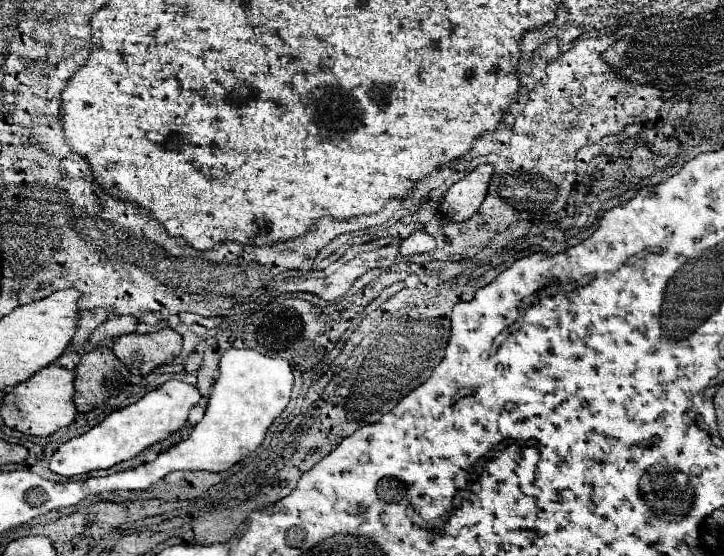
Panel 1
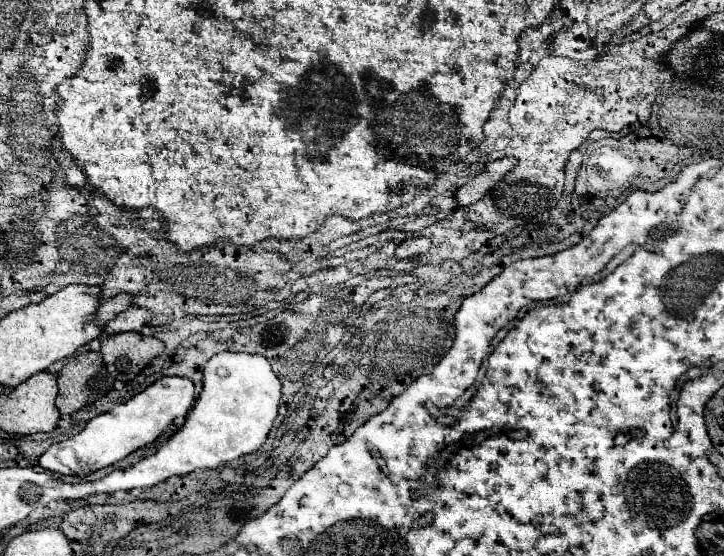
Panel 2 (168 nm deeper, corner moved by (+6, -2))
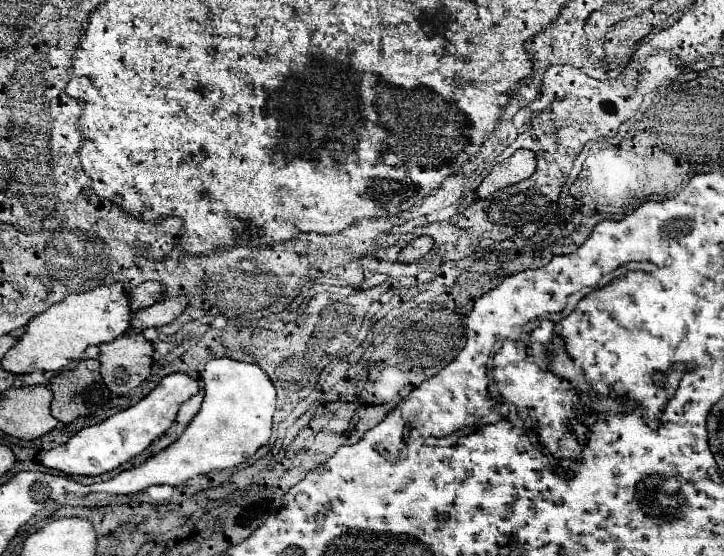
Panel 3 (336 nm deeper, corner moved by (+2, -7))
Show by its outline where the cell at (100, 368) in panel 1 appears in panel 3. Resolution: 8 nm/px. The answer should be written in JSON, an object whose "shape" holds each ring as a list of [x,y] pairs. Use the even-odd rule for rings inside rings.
{"shape":[[[87,359],[87,361],[79,361],[77,367],[67,369],[57,373],[51,383],[49,389],[53,391],[53,401],[51,401],[51,413],[57,421],[61,423],[71,423],[77,417],[83,415],[91,415],[95,409],[99,409],[101,405],[105,405],[109,401],[109,389],[105,387],[101,375],[99,375],[99,361],[97,359]]]}

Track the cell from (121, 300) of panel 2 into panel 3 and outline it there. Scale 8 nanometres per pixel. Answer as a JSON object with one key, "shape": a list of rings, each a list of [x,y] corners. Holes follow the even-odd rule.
{"shape":[[[145,281],[141,283],[139,287],[135,287],[131,293],[129,293],[129,299],[131,299],[131,305],[133,309],[145,309],[147,305],[153,305],[161,299],[165,299],[165,293],[163,293],[163,283],[159,281]]]}

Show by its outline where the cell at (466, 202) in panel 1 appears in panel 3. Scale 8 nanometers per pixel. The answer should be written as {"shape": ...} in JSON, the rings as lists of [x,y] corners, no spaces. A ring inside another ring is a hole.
{"shape":[[[529,149],[515,151],[509,159],[505,159],[503,163],[499,163],[491,169],[491,173],[485,177],[485,181],[477,187],[477,197],[485,199],[491,193],[495,193],[497,189],[509,187],[513,183],[519,183],[519,181],[531,177],[535,173],[535,167],[537,167],[537,159]]]}

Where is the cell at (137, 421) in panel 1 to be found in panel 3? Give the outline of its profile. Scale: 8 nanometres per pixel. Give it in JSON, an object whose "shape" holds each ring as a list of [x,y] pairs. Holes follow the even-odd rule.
{"shape":[[[185,373],[165,375],[159,385],[133,407],[115,413],[103,423],[81,429],[67,443],[47,451],[43,455],[43,465],[49,469],[57,469],[65,475],[101,475],[113,471],[119,465],[127,463],[131,457],[143,453],[151,445],[151,441],[161,437],[173,425],[181,403],[185,403],[197,391],[199,383],[193,377]]]}

